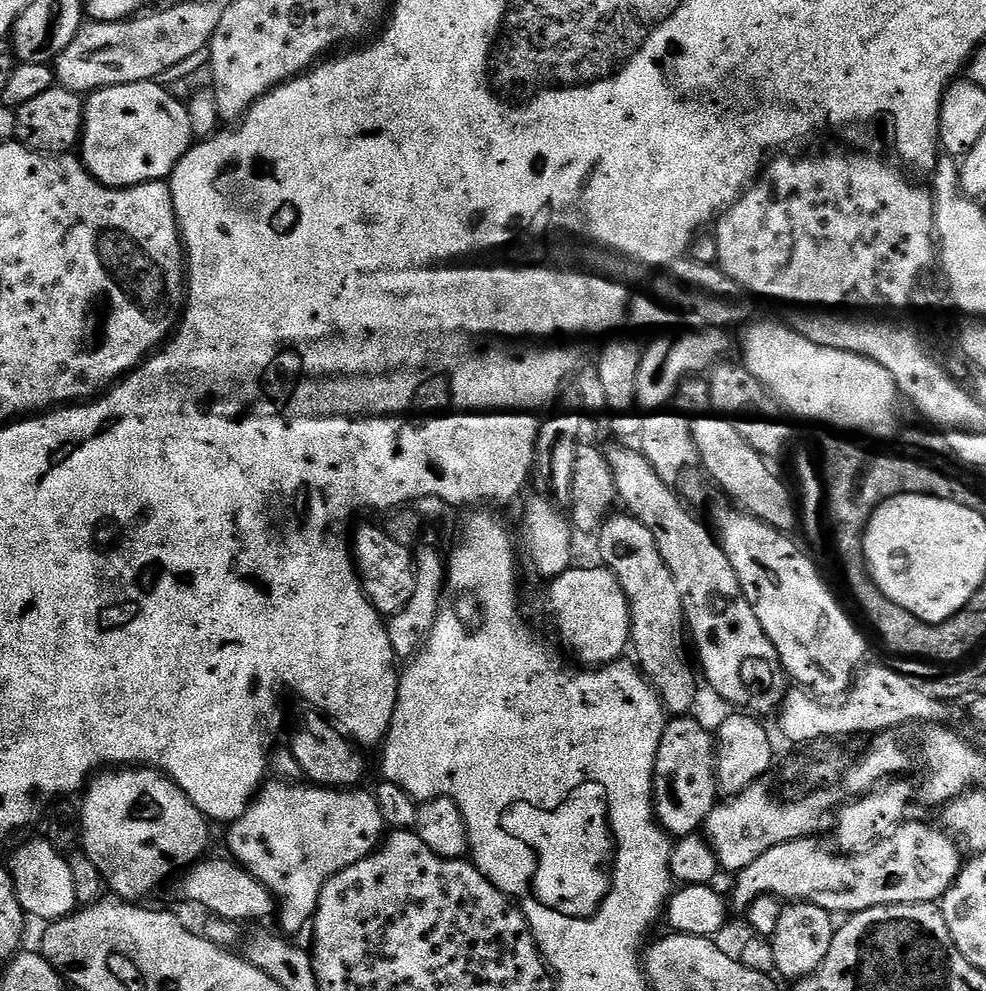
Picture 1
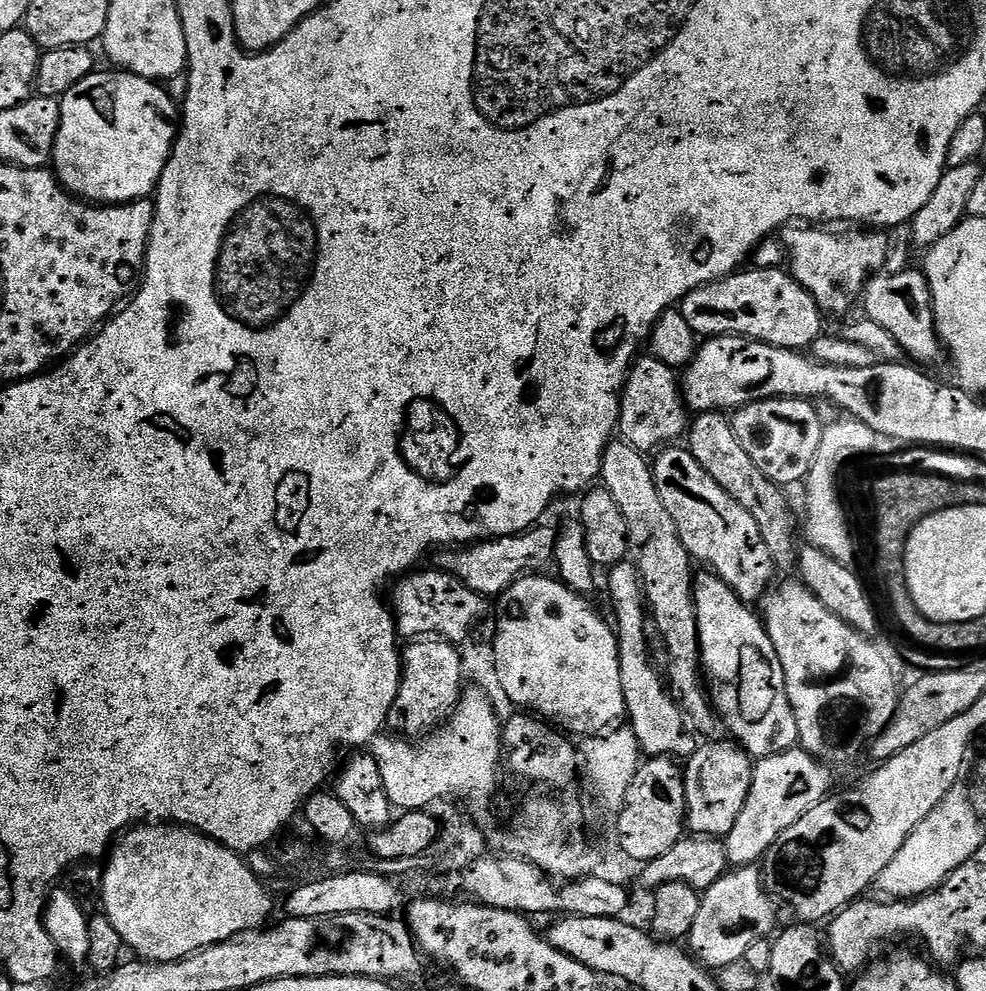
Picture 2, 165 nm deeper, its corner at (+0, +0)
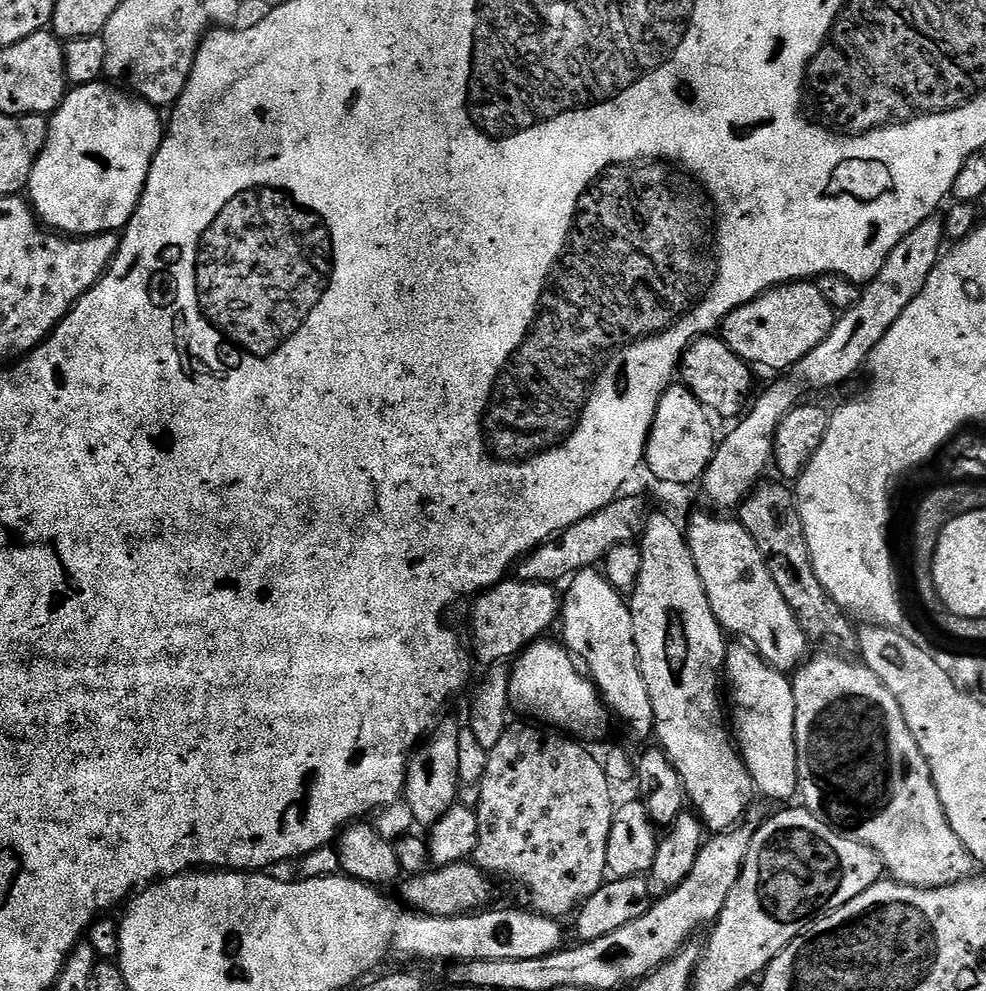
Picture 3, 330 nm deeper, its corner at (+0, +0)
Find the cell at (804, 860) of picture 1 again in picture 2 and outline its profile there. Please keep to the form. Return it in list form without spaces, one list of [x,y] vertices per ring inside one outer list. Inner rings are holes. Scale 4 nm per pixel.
[[[733,867],[701,895],[697,918],[686,937],[687,947],[694,953],[695,959],[709,970],[721,970],[743,961],[746,950],[750,950],[754,942],[771,937],[777,931],[772,904],[773,897],[764,890],[759,867]]]

